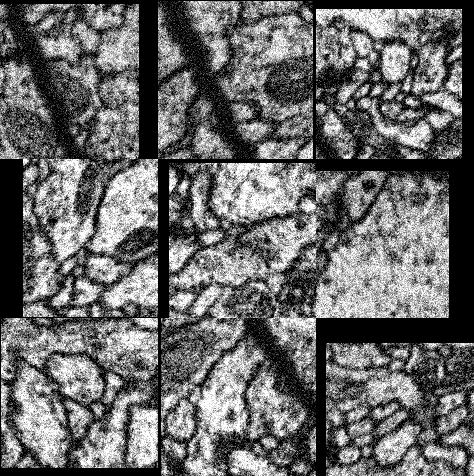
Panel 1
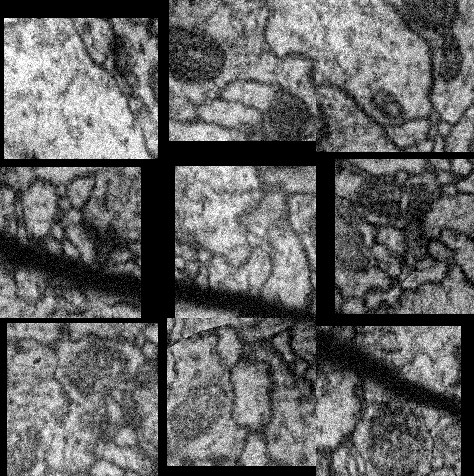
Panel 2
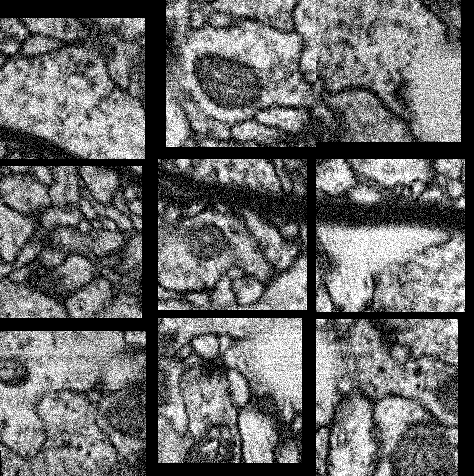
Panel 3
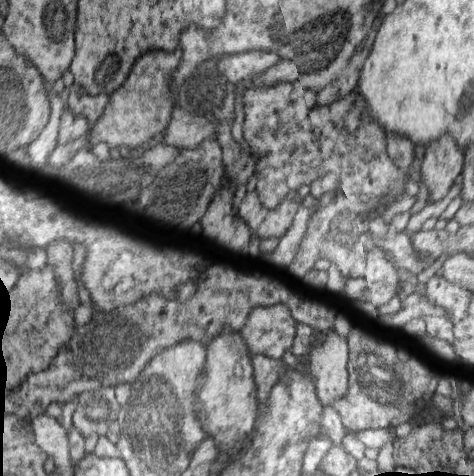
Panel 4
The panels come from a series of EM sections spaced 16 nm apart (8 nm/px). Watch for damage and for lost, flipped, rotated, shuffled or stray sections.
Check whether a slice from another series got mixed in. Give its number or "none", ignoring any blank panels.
none

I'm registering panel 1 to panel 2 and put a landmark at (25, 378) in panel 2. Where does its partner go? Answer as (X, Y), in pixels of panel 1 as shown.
(133, 108)

